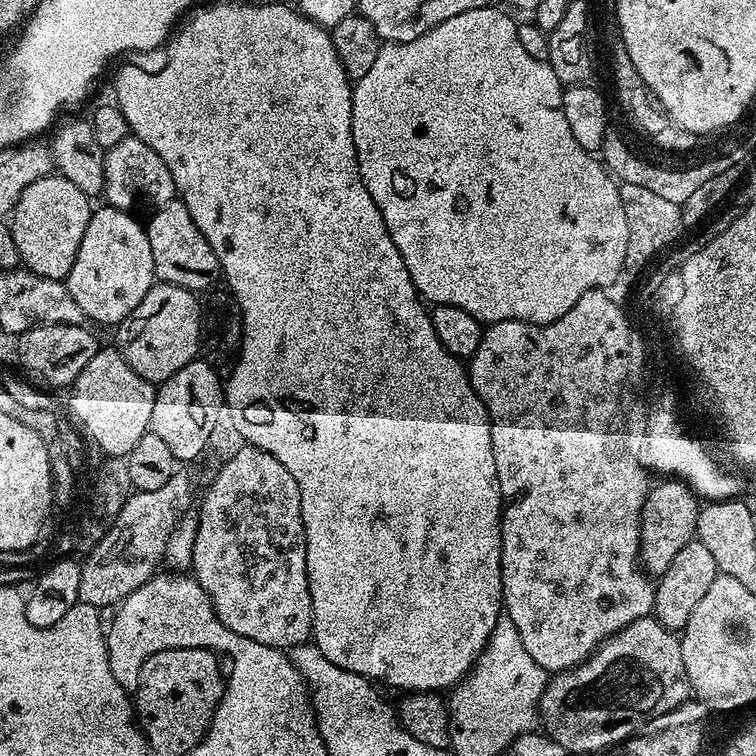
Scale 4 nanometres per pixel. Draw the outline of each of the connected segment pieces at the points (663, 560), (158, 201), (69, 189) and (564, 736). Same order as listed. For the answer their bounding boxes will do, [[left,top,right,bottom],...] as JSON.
[[640,478,702,578],[102,134,177,214],[10,174,93,281],[539,616,689,753]]

